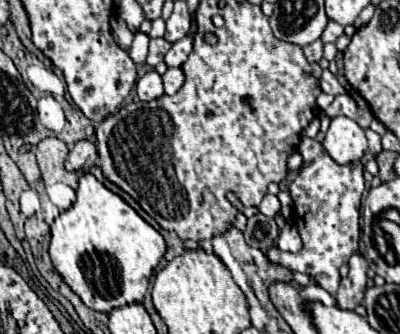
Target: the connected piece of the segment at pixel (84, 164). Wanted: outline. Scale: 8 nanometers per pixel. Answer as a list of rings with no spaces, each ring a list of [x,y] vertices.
[[[78,141],[74,149],[68,153],[64,165],[68,171],[90,171],[96,165],[96,159],[96,145],[90,141]]]

